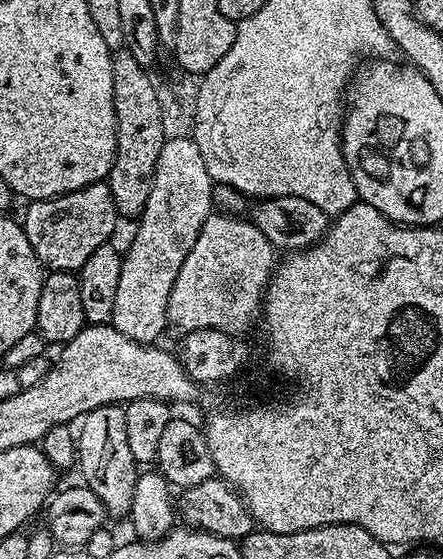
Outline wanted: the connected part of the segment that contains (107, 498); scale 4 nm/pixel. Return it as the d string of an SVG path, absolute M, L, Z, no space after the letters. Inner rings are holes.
M115 405L92 409L87 415L82 416L80 426L76 431L78 441L76 471L82 474L81 482L88 489L92 489L96 497L100 497L107 516L129 516L136 481L140 474L140 464L132 457L132 448L128 445L128 428L124 422L123 408Z

